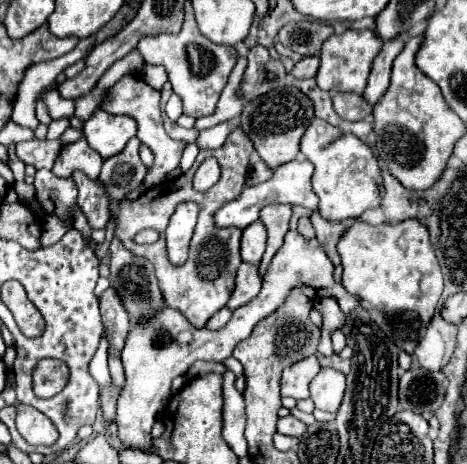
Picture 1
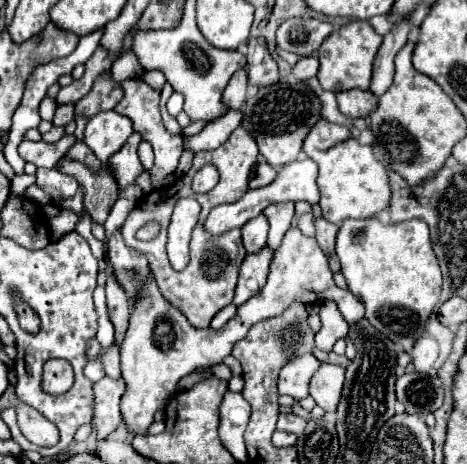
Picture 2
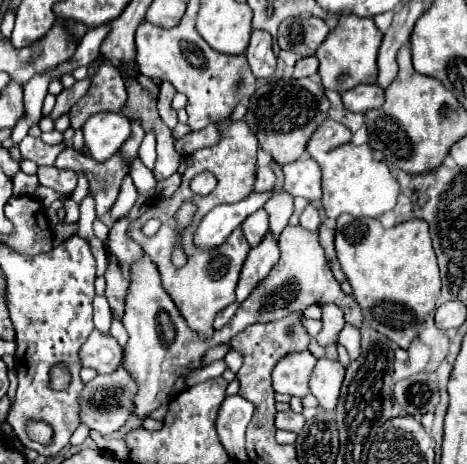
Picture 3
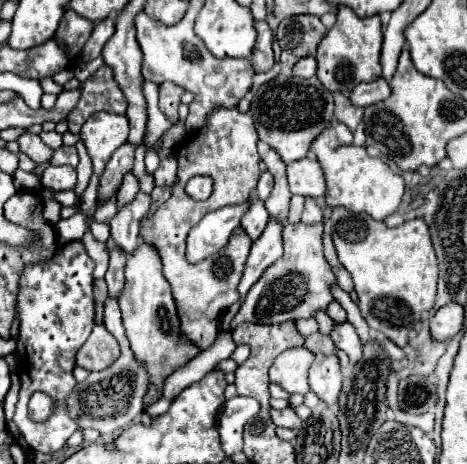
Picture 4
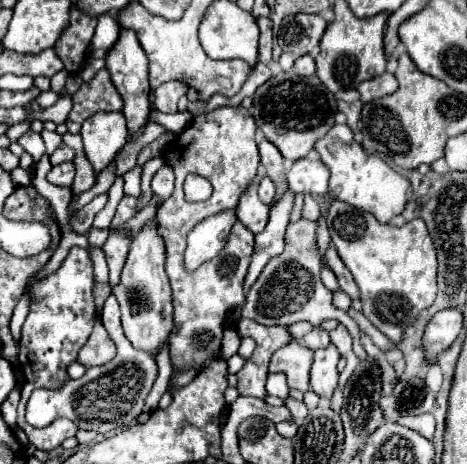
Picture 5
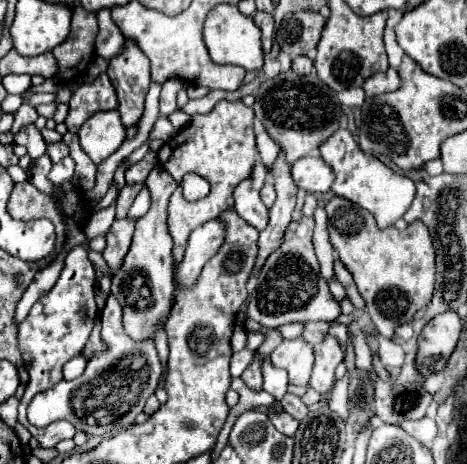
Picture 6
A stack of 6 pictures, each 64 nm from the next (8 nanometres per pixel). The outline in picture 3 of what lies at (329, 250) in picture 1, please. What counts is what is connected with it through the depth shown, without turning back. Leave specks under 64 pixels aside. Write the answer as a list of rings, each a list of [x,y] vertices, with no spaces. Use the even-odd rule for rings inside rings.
[[[320,224],[320,228],[318,228],[318,238],[320,238],[320,246],[322,246],[324,252],[326,252],[326,258],[328,258],[328,262],[330,262],[330,268],[332,268],[336,280],[338,280],[338,282],[346,280],[346,276],[344,276],[340,264],[338,264],[336,252],[334,252],[334,228],[328,226],[328,224]]]

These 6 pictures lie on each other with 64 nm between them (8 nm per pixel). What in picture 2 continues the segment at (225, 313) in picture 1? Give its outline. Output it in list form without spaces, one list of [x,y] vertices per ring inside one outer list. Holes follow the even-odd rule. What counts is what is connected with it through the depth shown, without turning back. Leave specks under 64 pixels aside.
[[[230,304],[230,306],[226,306],[226,308],[222,308],[214,318],[212,318],[212,324],[210,324],[210,328],[222,328],[232,316],[236,314],[236,306],[234,304]]]

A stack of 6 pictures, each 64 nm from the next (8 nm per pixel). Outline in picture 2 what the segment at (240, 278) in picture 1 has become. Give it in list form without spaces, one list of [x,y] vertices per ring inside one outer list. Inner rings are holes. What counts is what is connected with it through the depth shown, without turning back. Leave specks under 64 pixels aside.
[[[264,248],[258,254],[252,254],[252,256],[244,258],[244,262],[240,266],[236,294],[234,294],[234,300],[232,300],[234,306],[244,304],[246,300],[250,300],[252,296],[256,296],[264,288],[272,254],[274,252],[270,248]]]

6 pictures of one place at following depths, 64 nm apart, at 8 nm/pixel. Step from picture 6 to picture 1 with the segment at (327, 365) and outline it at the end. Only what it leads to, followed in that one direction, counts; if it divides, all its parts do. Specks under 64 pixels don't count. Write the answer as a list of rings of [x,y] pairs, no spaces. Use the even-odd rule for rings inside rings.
[[[324,368],[310,384],[310,394],[316,408],[326,412],[338,412],[346,392],[346,378],[342,372]]]

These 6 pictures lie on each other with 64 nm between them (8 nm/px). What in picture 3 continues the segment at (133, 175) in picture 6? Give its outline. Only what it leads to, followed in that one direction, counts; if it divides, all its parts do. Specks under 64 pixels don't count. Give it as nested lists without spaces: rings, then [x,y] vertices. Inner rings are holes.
[[[128,176],[128,178],[124,178],[124,182],[122,182],[120,194],[118,194],[118,202],[116,202],[116,204],[112,206],[112,210],[110,210],[110,222],[128,216],[128,212],[132,210],[136,198],[138,198],[138,190],[136,190],[136,186],[132,184],[132,178]]]

